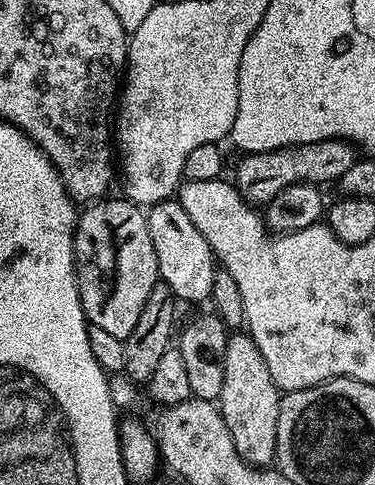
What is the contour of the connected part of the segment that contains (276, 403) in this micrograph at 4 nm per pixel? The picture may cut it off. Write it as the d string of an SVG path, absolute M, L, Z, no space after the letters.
M246 333L229 334L218 406L226 421L226 429L230 429L234 449L238 449L240 456L252 467L267 468L276 458L281 398L282 392L274 377L270 377L270 369L266 369L266 361L262 361L258 345L254 345Z

